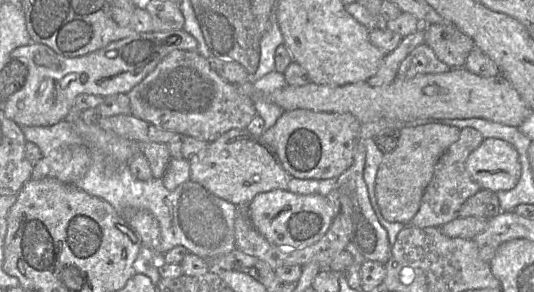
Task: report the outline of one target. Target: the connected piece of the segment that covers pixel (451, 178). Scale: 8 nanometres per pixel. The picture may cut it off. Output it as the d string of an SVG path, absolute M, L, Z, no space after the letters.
M473 128L460 130L458 140L449 146L435 164L432 179L424 191L419 210L410 225L418 228L441 227L459 217L458 212L462 204L481 190L467 173L465 161L483 140L482 135Z

